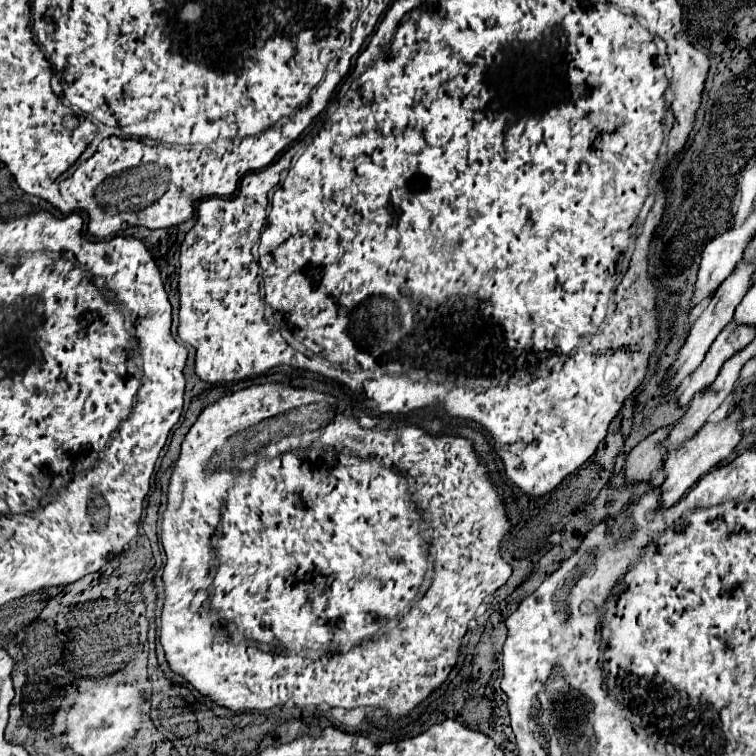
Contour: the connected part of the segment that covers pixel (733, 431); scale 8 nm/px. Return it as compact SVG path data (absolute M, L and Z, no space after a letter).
M736 410L734 414L730 414L726 420L718 422L718 424L710 424L706 422L698 434L694 438L690 438L688 442L684 442L676 452L668 454L668 458L664 460L664 482L660 486L660 504L664 504L664 508L674 506L674 502L686 494L686 490L708 470L712 470L714 466L718 466L724 458L728 458L732 454L732 450L736 448L736 444L740 442L740 430L736 428L736 424L740 422L742 412Z

